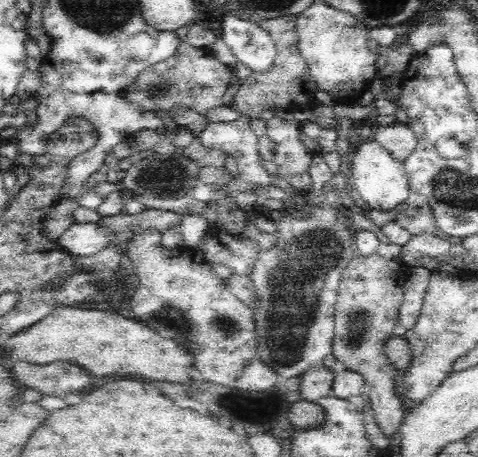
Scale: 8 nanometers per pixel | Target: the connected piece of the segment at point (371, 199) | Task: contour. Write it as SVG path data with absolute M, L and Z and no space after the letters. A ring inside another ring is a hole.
M376 140L353 147L350 157L351 182L359 195L374 210L390 210L397 204L405 202L408 193L408 179L403 171L403 164Z

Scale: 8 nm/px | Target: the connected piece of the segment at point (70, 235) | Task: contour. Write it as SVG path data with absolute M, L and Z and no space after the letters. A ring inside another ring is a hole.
M76 223L57 241L66 254L70 256L92 256L102 248L110 246L110 233L102 230L98 223Z

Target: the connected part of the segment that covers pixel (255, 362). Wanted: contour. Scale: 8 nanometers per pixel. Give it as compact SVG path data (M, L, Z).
M251 358L243 368L244 374L236 378L234 387L240 390L263 391L272 388L277 383L274 369L262 358Z

